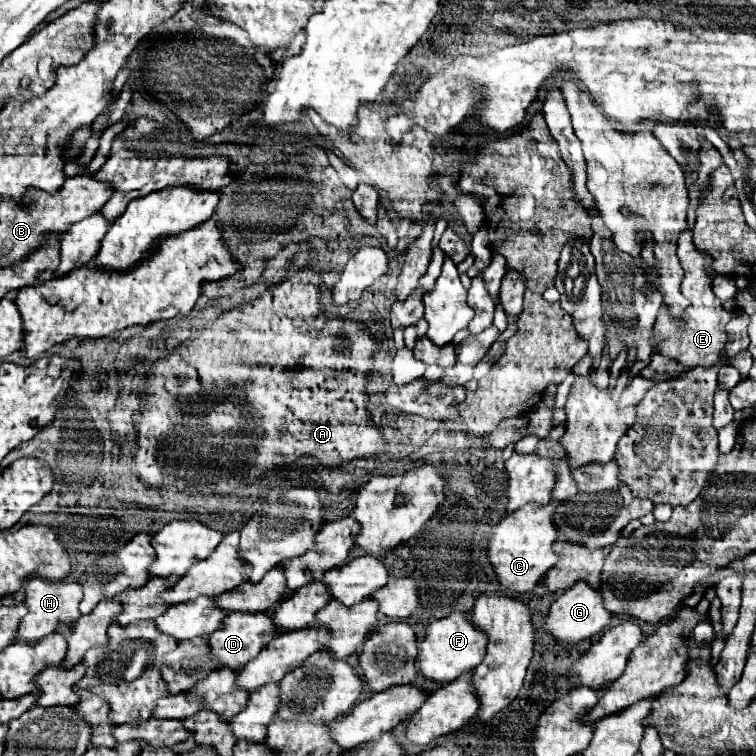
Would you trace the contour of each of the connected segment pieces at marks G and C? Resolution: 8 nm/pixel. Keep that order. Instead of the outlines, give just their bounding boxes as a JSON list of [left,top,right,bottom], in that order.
[[542,581,612,643],[486,503,558,593]]

